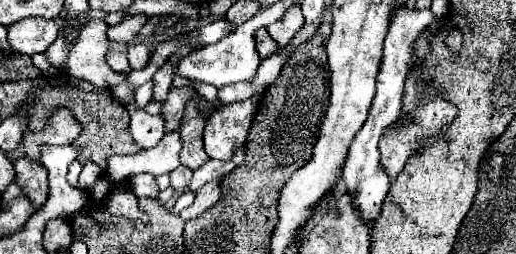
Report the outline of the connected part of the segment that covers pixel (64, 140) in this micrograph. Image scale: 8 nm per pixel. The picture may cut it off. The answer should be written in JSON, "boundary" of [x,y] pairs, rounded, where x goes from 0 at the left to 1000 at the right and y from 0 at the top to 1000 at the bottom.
{"boundary":[[[114,417],[103,433],[103,449],[91,465],[87,496],[79,512],[48,512],[45,520],[45,614],[79,646],[79,575],[130,575],[141,567],[157,535],[157,480],[149,457],[126,425]]]}

